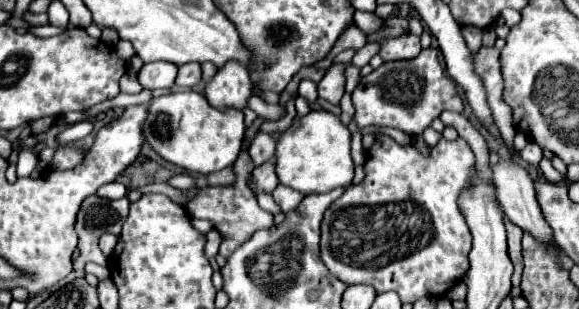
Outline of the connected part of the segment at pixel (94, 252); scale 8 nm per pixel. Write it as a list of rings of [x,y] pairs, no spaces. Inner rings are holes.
[[[93,194],[83,202],[75,224],[79,232],[79,250],[81,250],[81,256],[73,264],[75,270],[83,270],[83,266],[91,260],[101,266],[107,266],[107,258],[97,246],[99,236],[105,232],[113,232],[119,236],[127,212],[129,212],[129,198],[119,198],[111,202]]]

